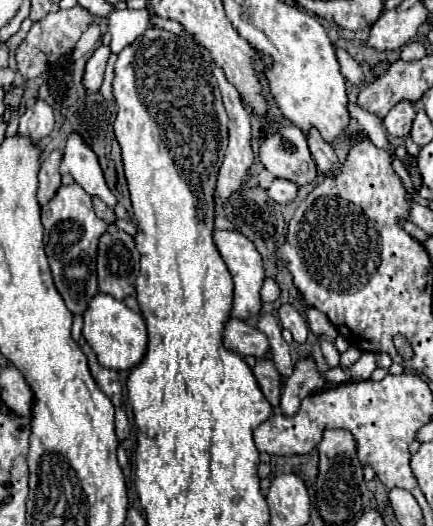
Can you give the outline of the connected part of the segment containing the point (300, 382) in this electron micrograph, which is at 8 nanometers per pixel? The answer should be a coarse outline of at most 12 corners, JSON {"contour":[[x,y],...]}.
{"contour":[[309,354],[301,356],[285,380],[281,412],[295,414],[299,402],[325,380]]}

